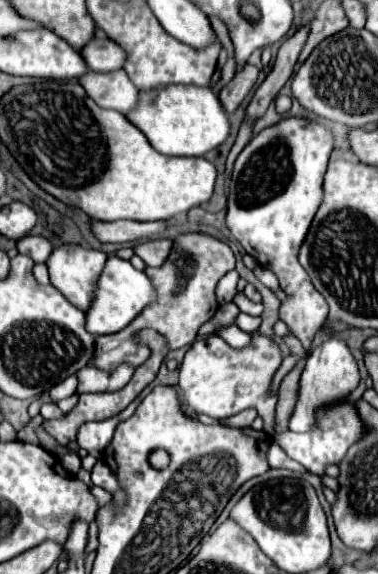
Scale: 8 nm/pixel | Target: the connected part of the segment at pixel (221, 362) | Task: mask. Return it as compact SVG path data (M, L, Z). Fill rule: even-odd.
M259 331L251 333L251 343L243 349L229 347L219 335L197 339L185 353L179 365L179 389L187 401L187 413L205 413L217 421L223 421L243 409L257 409L265 421L265 431L273 435L273 417L277 397L269 393L273 375L283 361L279 345Z

